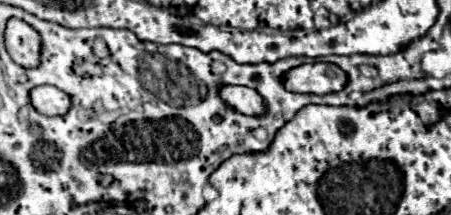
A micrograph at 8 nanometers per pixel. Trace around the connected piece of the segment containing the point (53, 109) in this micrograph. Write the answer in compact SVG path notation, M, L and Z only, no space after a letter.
M38 86L30 92L30 100L40 114L58 116L70 110L70 96L56 86Z

